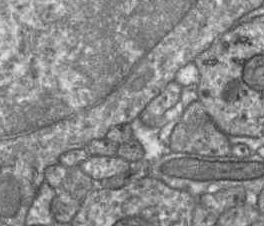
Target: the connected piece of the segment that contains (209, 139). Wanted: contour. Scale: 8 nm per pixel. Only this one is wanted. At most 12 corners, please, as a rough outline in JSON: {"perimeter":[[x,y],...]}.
{"perimeter":[[198,100],[185,108],[172,152],[231,155],[228,136]]}

